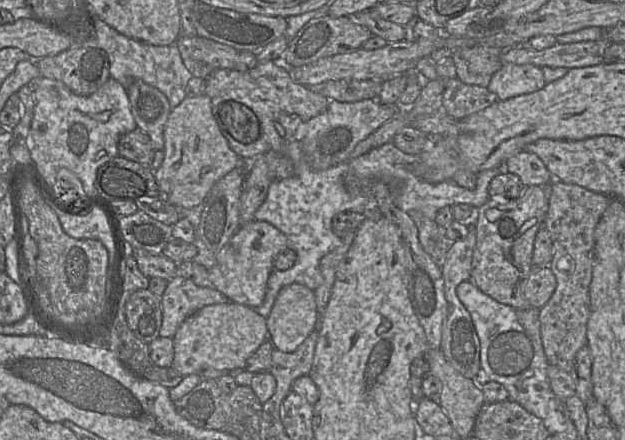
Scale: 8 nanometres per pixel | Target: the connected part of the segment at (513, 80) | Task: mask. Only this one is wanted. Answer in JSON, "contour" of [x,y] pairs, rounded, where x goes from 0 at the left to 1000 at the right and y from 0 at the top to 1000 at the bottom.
{"contour":[[[805,145],[794,161],[779,195],[797,230],[808,230],[840,214],[850,214],[874,193],[866,155],[850,145]]]}

